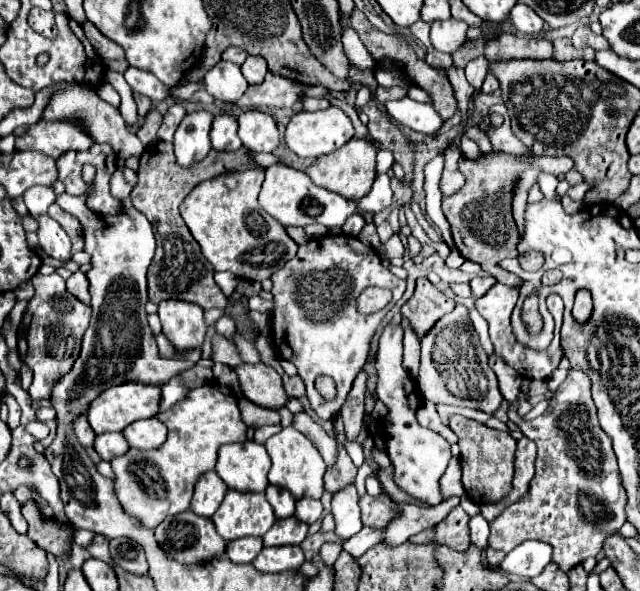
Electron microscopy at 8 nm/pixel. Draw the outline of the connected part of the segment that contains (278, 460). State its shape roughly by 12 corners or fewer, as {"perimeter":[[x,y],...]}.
{"perimeter":[[292,426],[268,438],[270,484],[320,498],[326,464]]}

